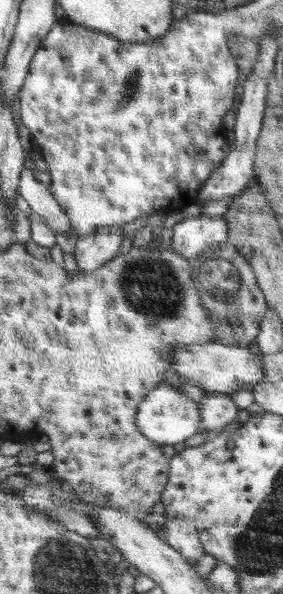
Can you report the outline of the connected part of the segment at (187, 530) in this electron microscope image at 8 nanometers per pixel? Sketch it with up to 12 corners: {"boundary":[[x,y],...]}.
{"boundary":[[167,519],[163,534],[184,558],[205,553],[192,523]]}

